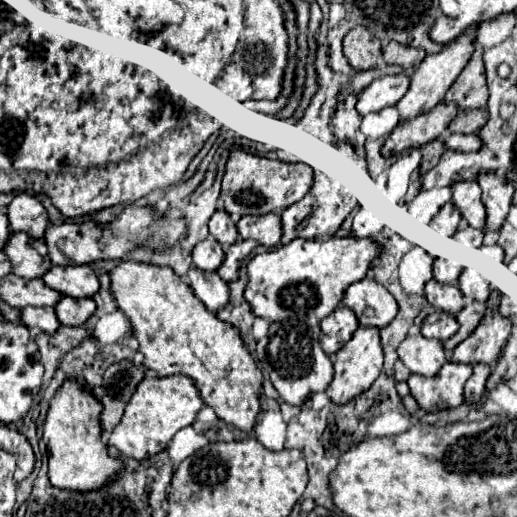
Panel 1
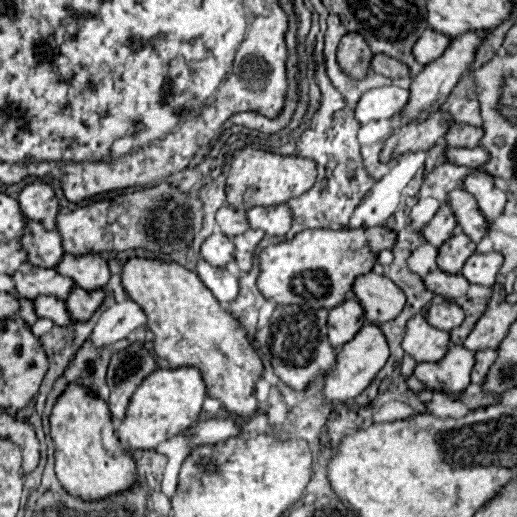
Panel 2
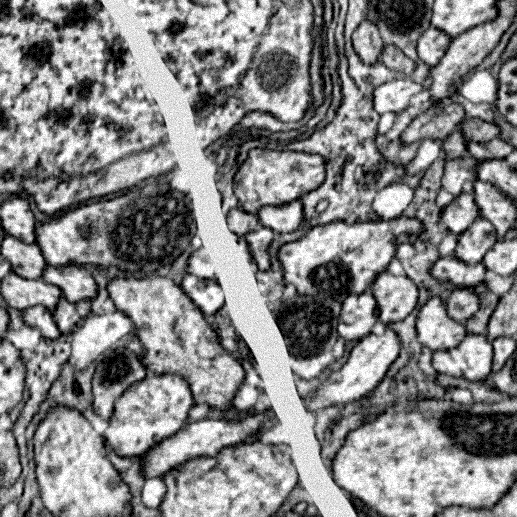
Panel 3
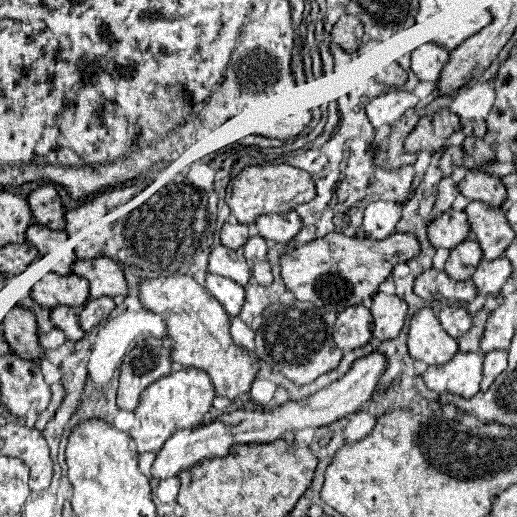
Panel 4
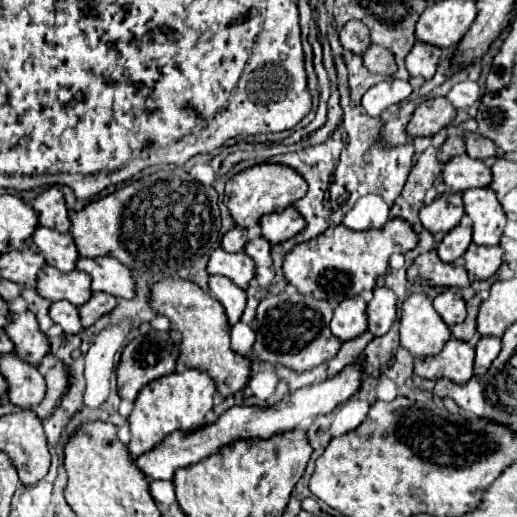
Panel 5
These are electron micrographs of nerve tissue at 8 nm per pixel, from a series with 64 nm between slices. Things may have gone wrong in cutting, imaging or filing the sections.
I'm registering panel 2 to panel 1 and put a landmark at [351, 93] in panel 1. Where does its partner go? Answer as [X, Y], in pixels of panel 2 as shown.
[344, 104]

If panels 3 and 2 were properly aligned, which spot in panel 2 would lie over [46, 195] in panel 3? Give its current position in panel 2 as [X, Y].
[72, 182]

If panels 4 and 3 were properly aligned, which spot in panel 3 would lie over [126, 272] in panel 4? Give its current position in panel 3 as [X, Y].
[105, 279]

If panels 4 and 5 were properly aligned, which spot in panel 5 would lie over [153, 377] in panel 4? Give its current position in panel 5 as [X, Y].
[151, 374]

